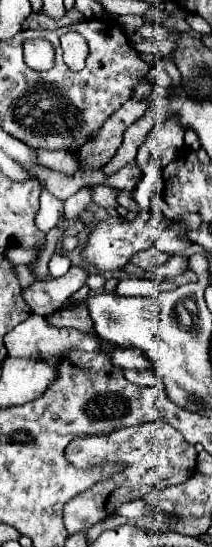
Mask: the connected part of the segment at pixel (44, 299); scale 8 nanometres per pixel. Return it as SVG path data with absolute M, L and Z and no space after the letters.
M71 267L63 277L35 279L33 285L21 289L21 297L37 315L51 315L59 311L67 299L85 285L87 271L81 267Z

